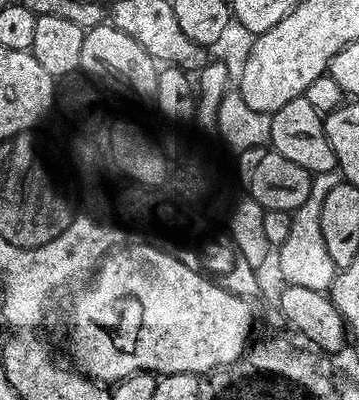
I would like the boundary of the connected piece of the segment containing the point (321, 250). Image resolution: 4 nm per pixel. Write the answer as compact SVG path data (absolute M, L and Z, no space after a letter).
M336 170L322 175L313 175L309 184L307 201L303 201L303 205L299 205L296 211L292 212L291 233L276 252L277 267L288 285L303 285L303 289L324 292L328 292L333 286L333 279L339 268L335 265L335 261L331 261L331 253L327 251L327 241L323 239L321 214L323 201L327 201L327 193L335 189L337 182L339 182L339 175Z

